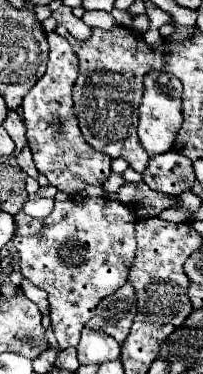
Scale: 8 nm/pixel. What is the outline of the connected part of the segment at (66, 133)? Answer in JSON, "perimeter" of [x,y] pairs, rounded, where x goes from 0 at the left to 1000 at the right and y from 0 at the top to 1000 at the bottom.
{"perimeter":[[[276,83],[236,88],[246,115],[246,158],[236,184],[207,201],[207,211],[148,238],[148,249],[108,270],[108,318],[128,329],[128,366],[138,393],[167,414],[167,436],[207,468],[236,473],[236,484],[315,516],[394,511],[433,495],[502,495],[542,457],[542,420],[443,398],[424,388],[374,307],[365,307],[365,275],[355,275],[355,233],[384,206],[384,152],[335,115],[325,99],[286,94]]]}

